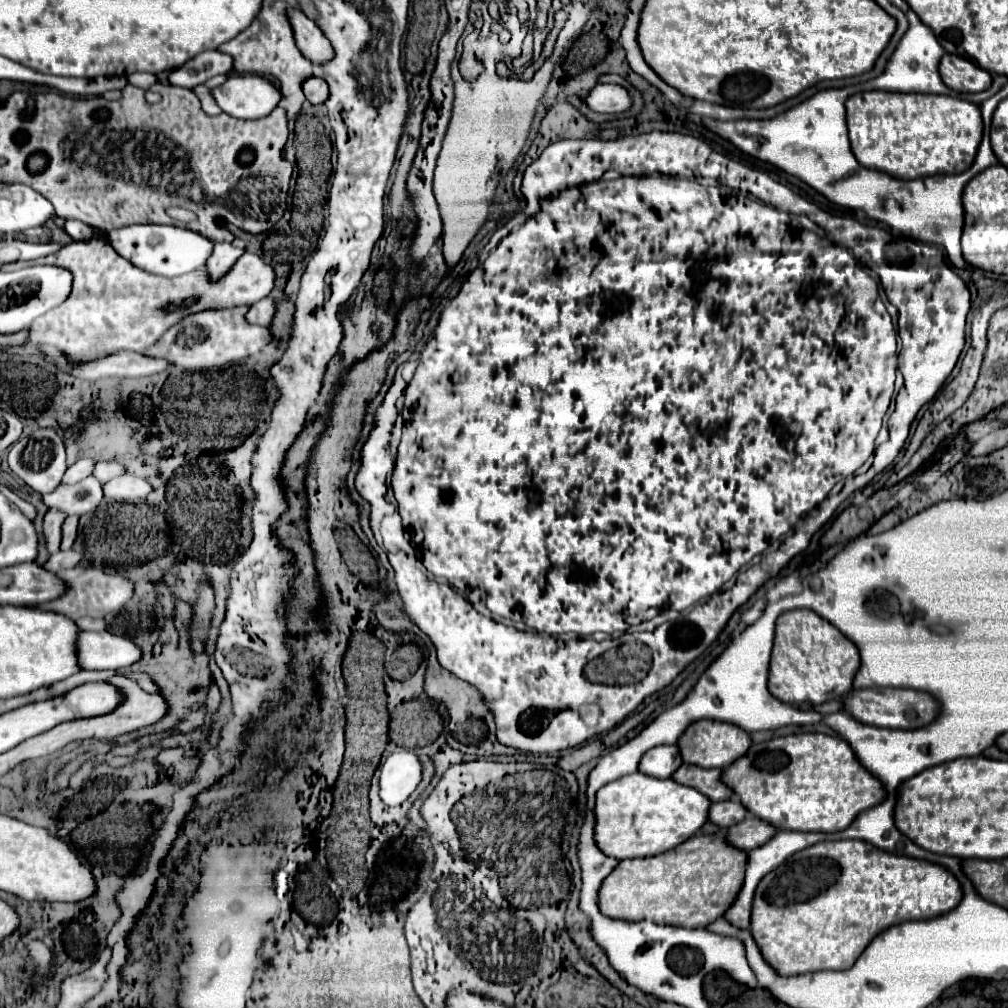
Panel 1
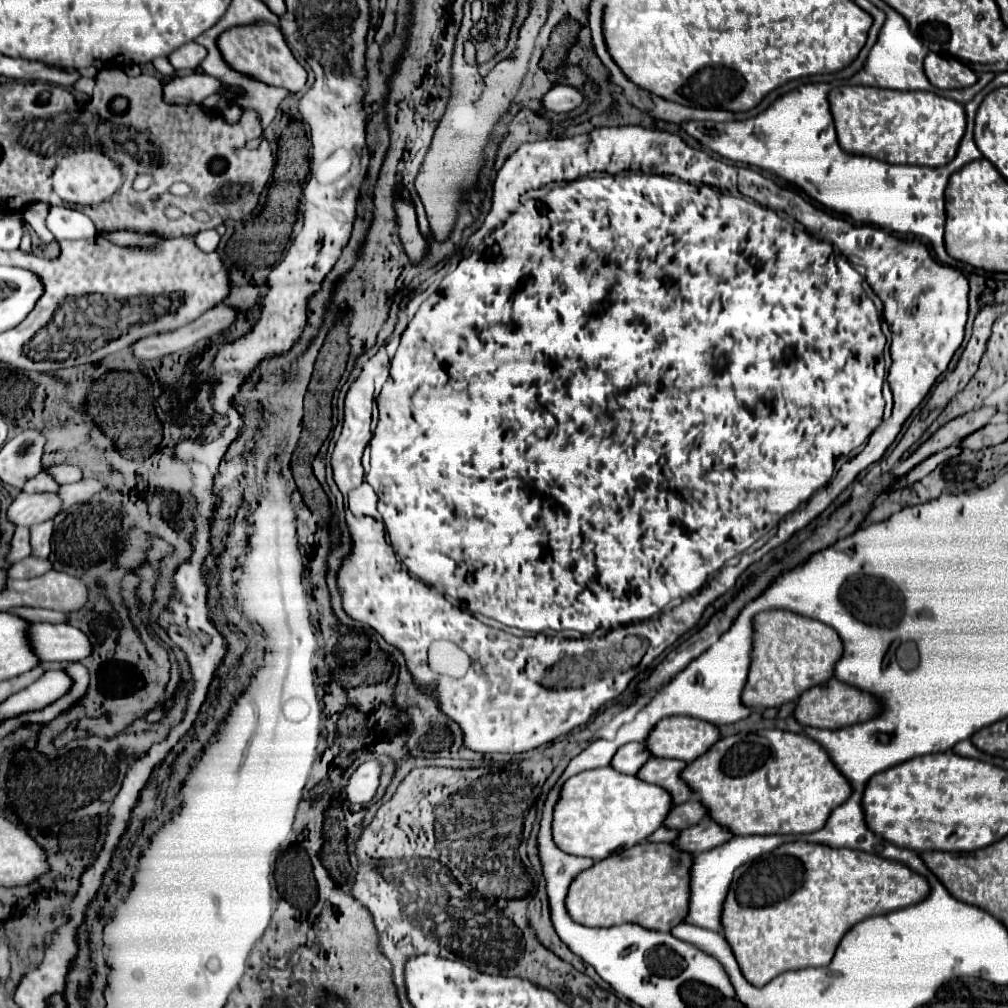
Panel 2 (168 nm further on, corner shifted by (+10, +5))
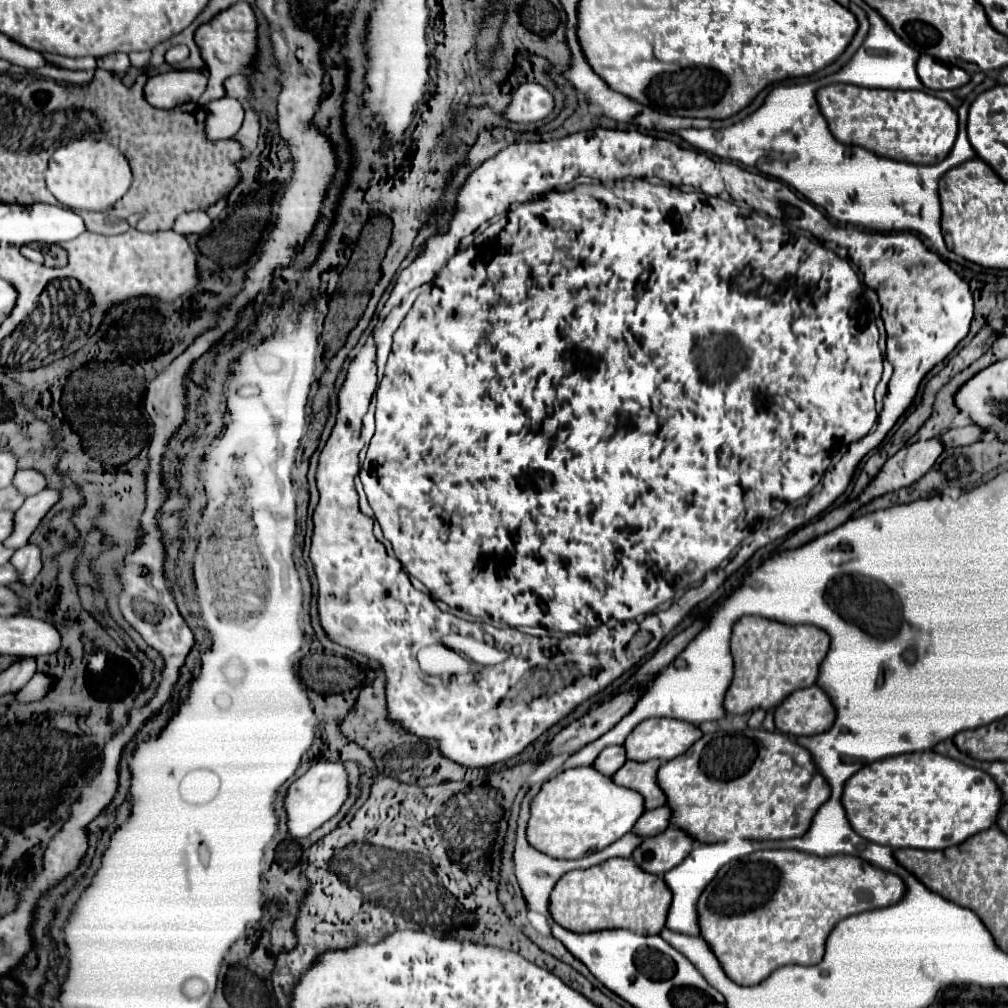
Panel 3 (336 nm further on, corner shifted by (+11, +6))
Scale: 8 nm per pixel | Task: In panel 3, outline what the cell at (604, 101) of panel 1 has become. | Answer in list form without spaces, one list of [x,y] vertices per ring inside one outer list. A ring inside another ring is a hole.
[[[520,84],[512,92],[512,100],[502,112],[508,122],[536,122],[546,118],[554,108],[550,92],[540,84]]]

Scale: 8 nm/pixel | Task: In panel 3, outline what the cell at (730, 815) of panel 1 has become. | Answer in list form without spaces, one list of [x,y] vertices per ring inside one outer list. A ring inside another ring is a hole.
[[[660,806],[654,810],[646,810],[638,818],[638,824],[634,824],[634,834],[638,834],[640,838],[650,838],[668,826],[670,826],[670,808]]]

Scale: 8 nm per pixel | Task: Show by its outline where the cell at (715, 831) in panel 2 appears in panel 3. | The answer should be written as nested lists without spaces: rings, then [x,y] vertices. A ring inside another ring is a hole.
[[[668,826],[664,832],[644,838],[630,858],[644,872],[662,876],[670,868],[678,866],[690,854],[692,844],[694,840],[686,832],[674,826]]]

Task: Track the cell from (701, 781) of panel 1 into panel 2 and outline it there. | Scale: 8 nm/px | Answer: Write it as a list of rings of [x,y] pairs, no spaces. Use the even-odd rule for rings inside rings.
[[[653,757],[643,765],[643,769],[637,775],[639,775],[639,779],[643,779],[647,783],[655,783],[655,785],[667,789],[673,797],[673,803],[681,805],[681,803],[687,803],[689,797],[693,795],[691,787],[681,777],[681,771],[685,767],[687,767],[687,763],[677,761],[677,759]]]

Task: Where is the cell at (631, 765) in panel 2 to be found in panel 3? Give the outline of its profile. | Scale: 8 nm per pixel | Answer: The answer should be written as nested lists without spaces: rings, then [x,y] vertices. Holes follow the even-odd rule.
[[[606,746],[592,766],[598,768],[598,772],[606,772],[606,776],[612,776],[624,762],[626,762],[626,750],[622,746]]]

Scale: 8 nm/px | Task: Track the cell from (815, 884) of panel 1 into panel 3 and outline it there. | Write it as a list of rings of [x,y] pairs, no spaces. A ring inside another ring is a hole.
[[[760,850],[752,852],[734,864],[718,870],[718,876],[702,890],[698,898],[700,936],[710,944],[722,970],[740,986],[754,986],[770,976],[772,970],[786,964],[818,964],[824,956],[824,944],[838,920],[874,908],[892,906],[902,900],[904,882],[886,870],[880,870],[856,856],[820,858],[800,850]]]

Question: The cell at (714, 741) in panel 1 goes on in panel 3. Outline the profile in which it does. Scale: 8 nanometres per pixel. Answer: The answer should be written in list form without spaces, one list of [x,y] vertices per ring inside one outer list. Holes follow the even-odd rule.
[[[648,718],[630,732],[624,742],[628,760],[646,762],[650,758],[672,760],[686,752],[702,732],[698,726],[674,718]]]

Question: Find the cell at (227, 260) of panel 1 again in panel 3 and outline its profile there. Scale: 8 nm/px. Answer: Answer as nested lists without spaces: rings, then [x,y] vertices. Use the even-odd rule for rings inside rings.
[[[194,210],[194,212],[184,212],[182,216],[178,216],[178,220],[174,222],[174,232],[178,234],[204,234],[212,228],[212,220],[208,218],[206,212],[202,210]]]

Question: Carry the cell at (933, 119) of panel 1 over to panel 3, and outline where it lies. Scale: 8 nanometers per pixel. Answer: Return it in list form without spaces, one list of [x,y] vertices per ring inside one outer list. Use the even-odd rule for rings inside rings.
[[[830,84],[816,92],[816,100],[838,142],[856,144],[892,160],[936,164],[948,156],[958,134],[958,116],[952,106],[920,90],[870,90],[854,84]]]

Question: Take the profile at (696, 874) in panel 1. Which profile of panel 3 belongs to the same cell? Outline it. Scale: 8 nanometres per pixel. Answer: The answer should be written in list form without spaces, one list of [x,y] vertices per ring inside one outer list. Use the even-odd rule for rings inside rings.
[[[610,858],[586,870],[572,870],[562,876],[550,894],[550,916],[570,932],[626,928],[636,934],[660,934],[672,894],[662,876],[642,872],[630,858]]]

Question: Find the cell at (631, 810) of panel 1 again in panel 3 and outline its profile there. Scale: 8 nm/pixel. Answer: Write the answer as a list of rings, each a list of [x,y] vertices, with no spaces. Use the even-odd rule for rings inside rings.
[[[592,766],[570,768],[544,782],[530,802],[526,840],[530,846],[552,858],[574,860],[598,852],[628,834],[642,812],[644,806],[638,792],[616,786],[612,778],[600,774]]]

